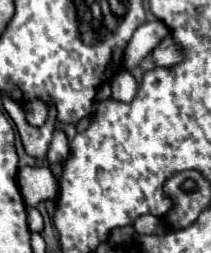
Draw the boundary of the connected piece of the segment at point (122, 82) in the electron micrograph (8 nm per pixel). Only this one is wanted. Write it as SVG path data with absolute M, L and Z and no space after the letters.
M121 71L113 81L111 81L111 89L113 89L113 99L129 103L135 93L137 93L137 81L133 79L133 75L129 71Z

